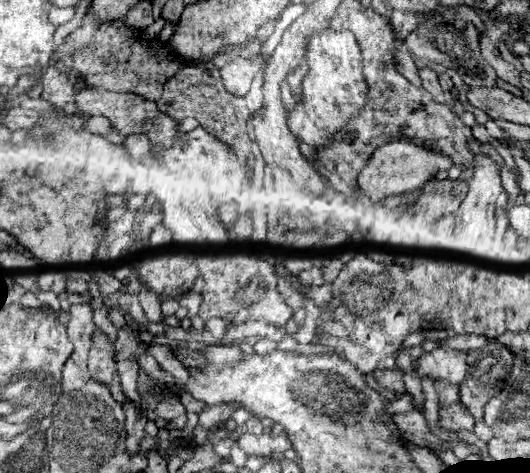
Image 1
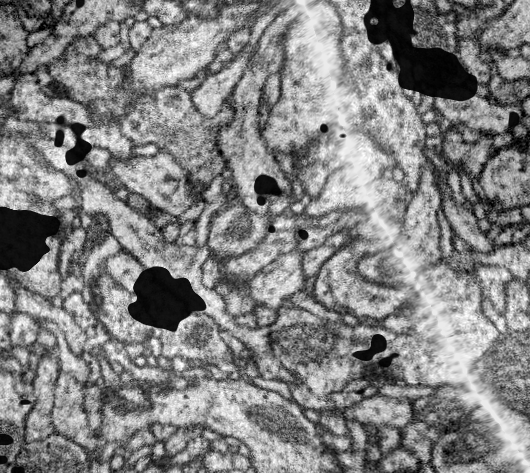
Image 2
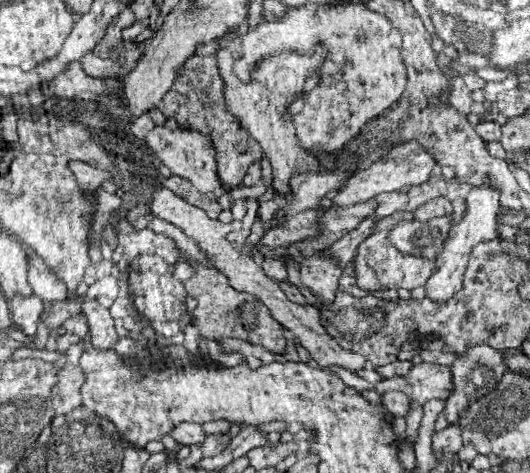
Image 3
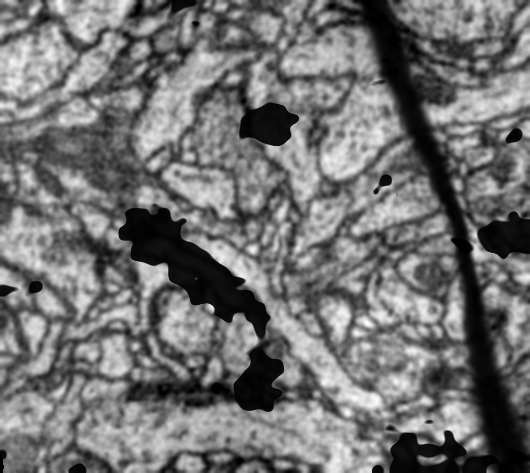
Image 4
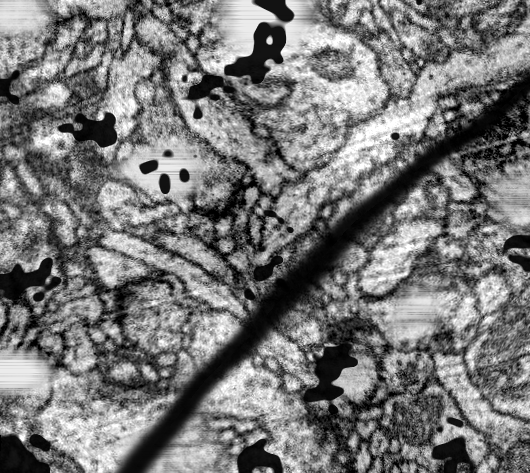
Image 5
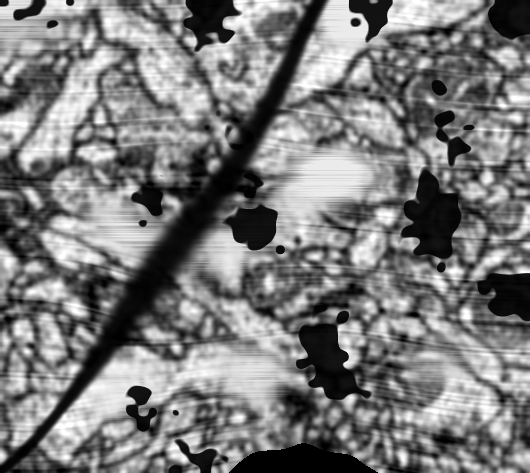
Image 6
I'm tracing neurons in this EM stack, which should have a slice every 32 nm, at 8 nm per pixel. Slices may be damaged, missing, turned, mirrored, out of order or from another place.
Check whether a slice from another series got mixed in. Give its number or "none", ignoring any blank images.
none

